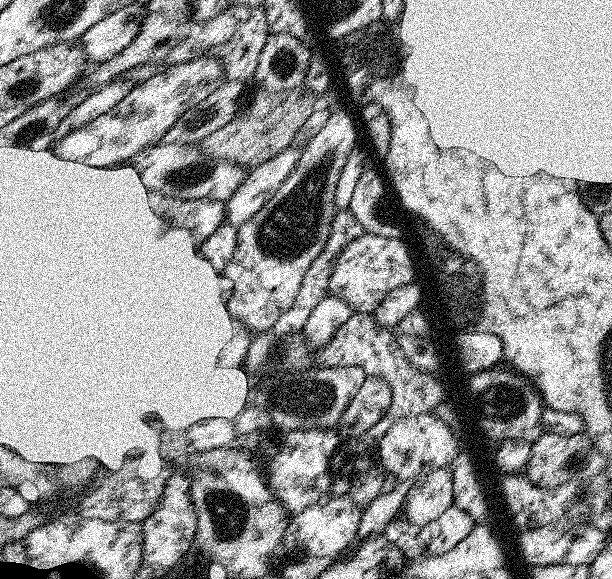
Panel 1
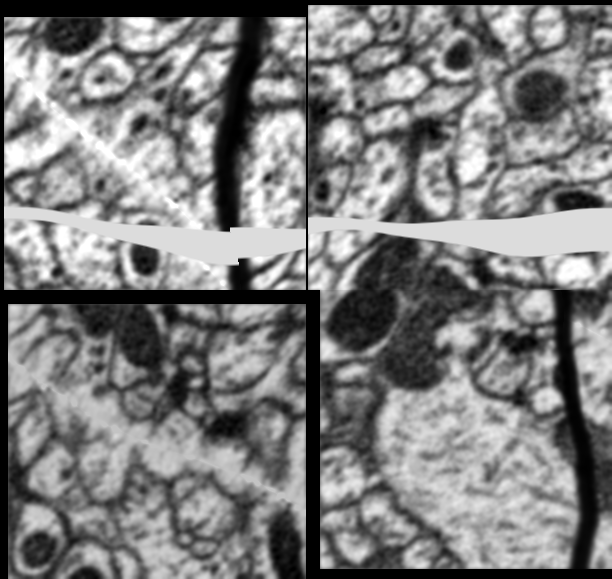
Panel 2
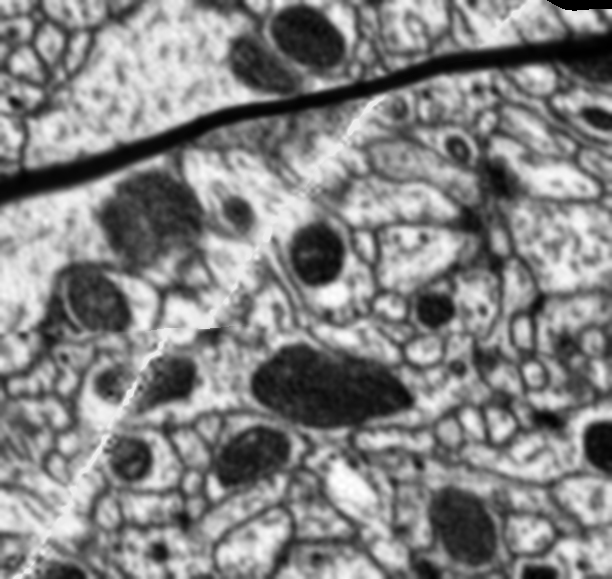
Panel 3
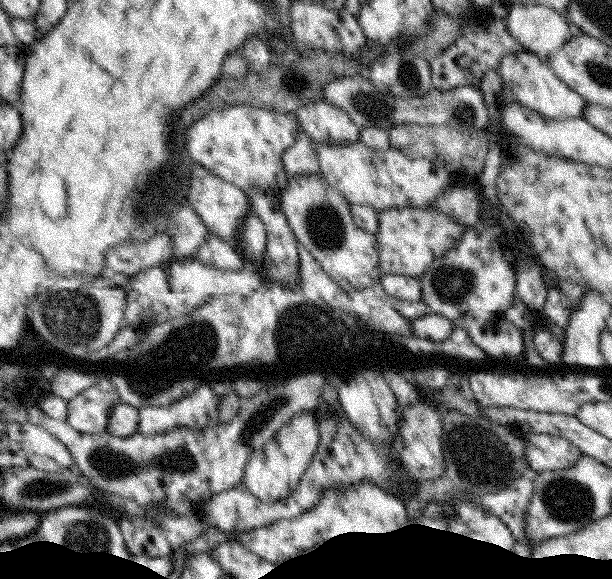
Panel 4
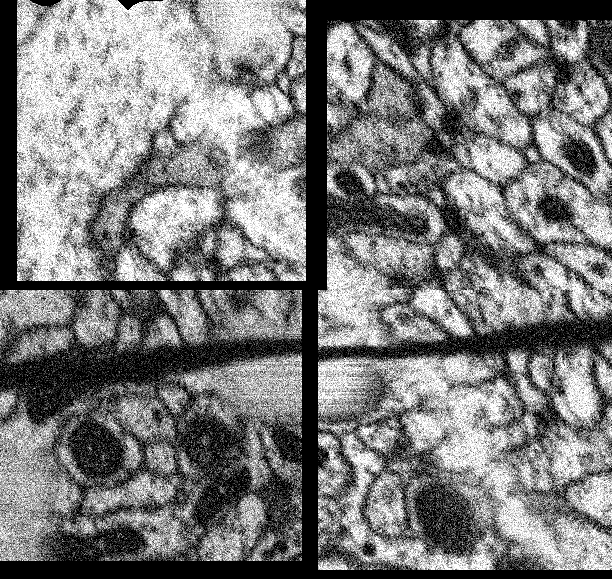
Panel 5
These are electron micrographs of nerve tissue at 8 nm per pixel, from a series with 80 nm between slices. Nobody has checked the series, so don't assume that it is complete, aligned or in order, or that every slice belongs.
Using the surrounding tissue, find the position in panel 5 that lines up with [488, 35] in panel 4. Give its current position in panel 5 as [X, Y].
[440, 158]

